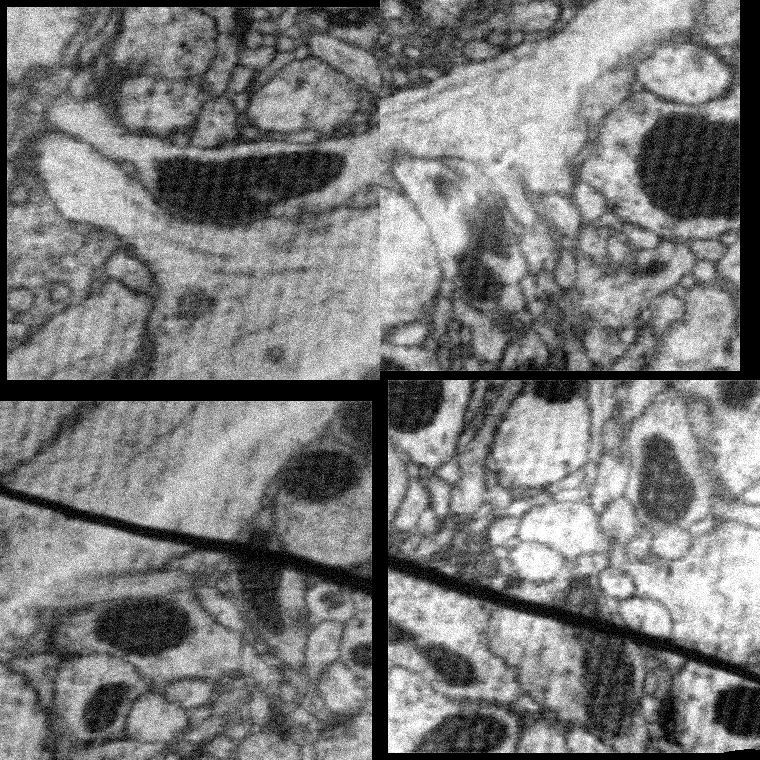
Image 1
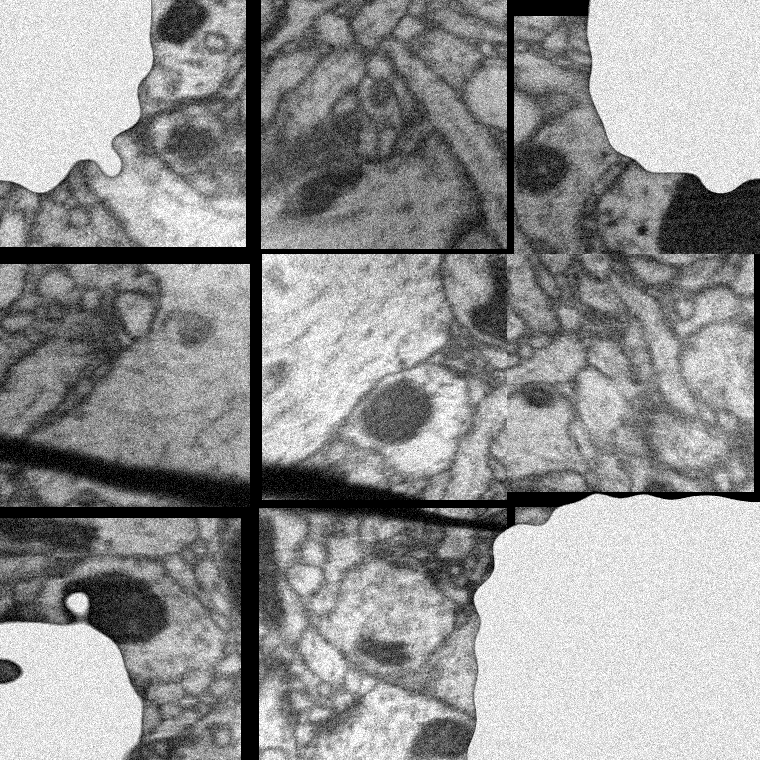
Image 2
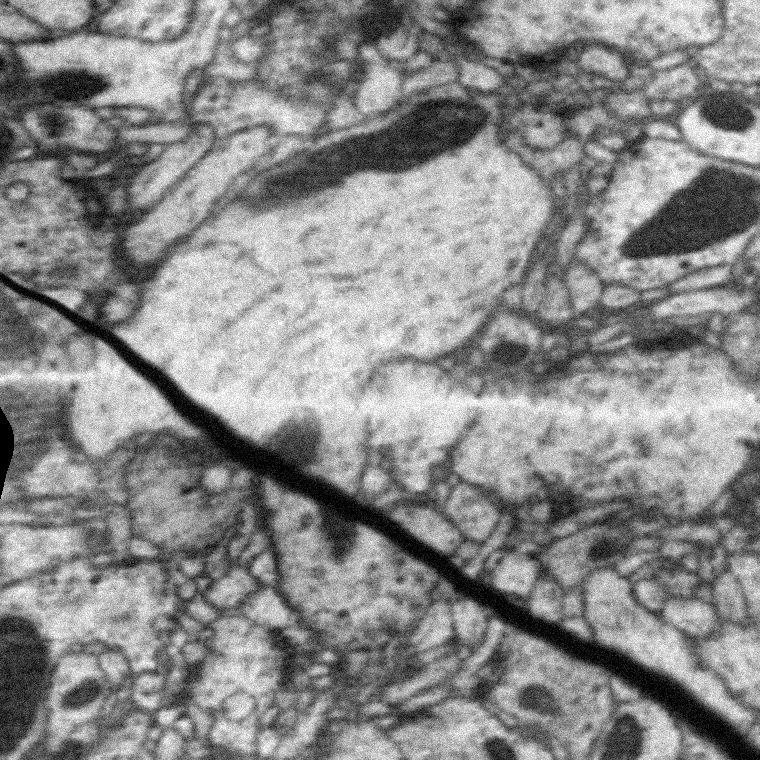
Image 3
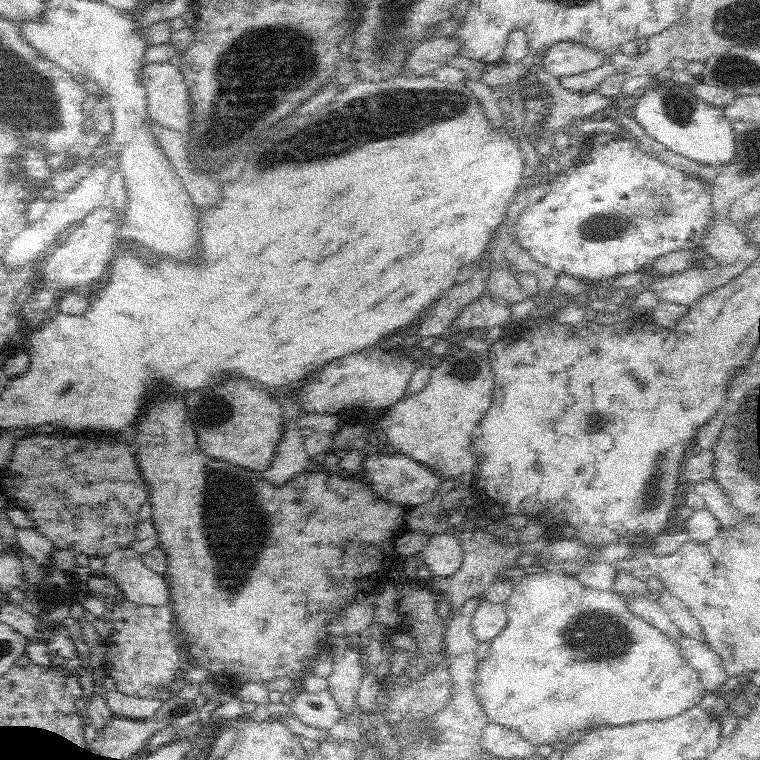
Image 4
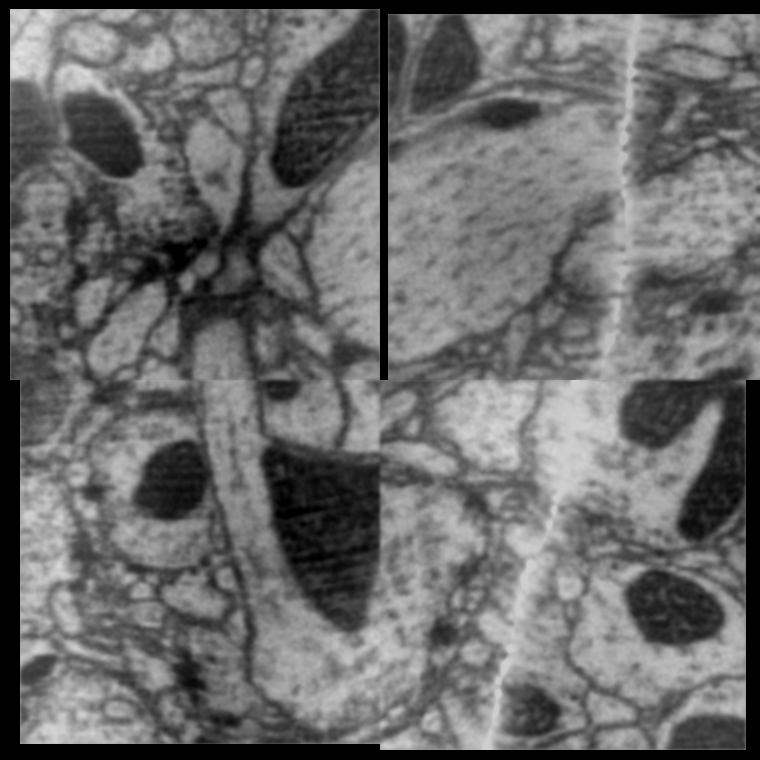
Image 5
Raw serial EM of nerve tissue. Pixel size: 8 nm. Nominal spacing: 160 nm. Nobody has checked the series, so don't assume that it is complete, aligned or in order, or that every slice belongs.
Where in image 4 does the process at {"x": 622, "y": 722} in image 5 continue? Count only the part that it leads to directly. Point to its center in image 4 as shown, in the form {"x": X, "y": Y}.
{"x": 504, "y": 745}

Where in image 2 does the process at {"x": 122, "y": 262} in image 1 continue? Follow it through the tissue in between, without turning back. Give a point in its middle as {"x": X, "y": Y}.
{"x": 138, "y": 313}

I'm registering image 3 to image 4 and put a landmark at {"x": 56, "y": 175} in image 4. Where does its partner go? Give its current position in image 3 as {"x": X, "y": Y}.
{"x": 99, "y": 194}

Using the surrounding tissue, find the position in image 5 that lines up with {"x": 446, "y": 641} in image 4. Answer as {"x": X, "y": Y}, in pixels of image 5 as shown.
{"x": 539, "y": 603}

